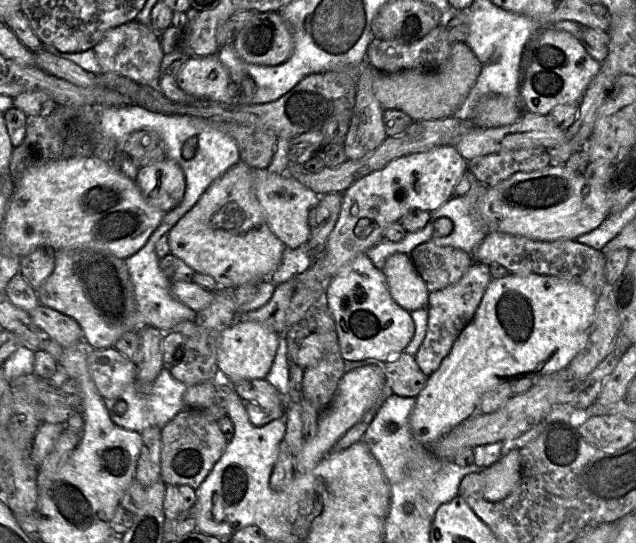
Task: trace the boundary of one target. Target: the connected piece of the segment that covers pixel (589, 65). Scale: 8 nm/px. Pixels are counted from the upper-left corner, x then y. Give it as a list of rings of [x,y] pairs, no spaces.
[[[540,27],[526,45],[527,67],[520,84],[520,96],[530,113],[547,116],[557,107],[577,103],[598,74],[601,63],[591,57],[570,33]]]

